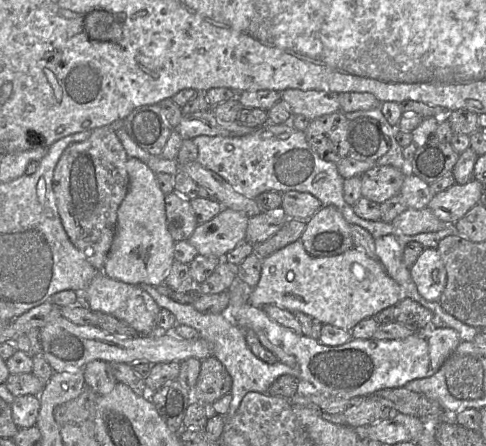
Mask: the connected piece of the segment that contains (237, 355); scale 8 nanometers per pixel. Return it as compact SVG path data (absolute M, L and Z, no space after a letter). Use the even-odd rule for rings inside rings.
M138 284L143 290L148 292L160 308L165 308L172 312L176 318L176 323L187 325L196 329L200 338L207 341L211 347L211 353L226 368L232 379L230 394L232 401L229 411L223 417L228 421L238 409L243 397L248 392L267 393L272 383L282 375L293 375L299 378L299 367L293 369L288 365L277 361L274 364L268 364L256 357L248 347L245 339L245 331L230 321L226 313L222 314L204 314L195 309L192 304L182 304L168 297L171 288L166 284L153 287L149 284Z

